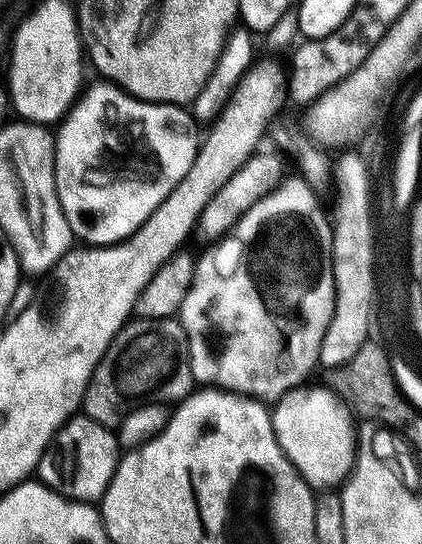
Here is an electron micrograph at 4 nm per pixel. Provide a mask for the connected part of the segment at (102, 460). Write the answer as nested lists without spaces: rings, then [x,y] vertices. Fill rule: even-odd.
[[[85,416],[65,422],[44,452],[37,477],[51,490],[75,502],[97,503],[104,496],[118,467],[120,447],[113,429],[101,426]]]

